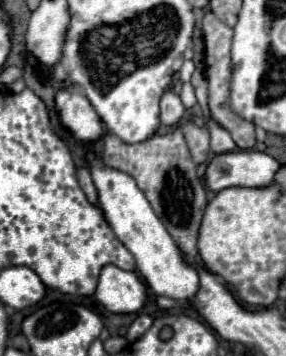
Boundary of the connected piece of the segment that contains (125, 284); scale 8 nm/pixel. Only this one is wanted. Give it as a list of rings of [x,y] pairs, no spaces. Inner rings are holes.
[[[105,265],[95,299],[111,313],[137,313],[147,301],[147,287],[135,271]]]

